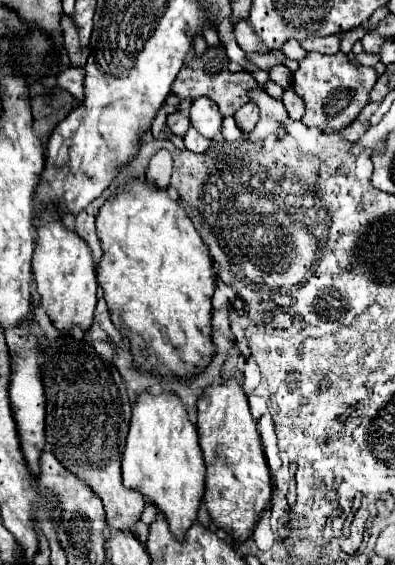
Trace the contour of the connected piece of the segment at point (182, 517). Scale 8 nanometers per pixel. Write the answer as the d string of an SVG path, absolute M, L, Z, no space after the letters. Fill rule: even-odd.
M140 394L130 422L122 460L122 482L140 492L168 520L172 534L184 540L188 526L198 522L198 506L204 496L204 458L198 446L196 426L188 420L184 404L174 394Z

